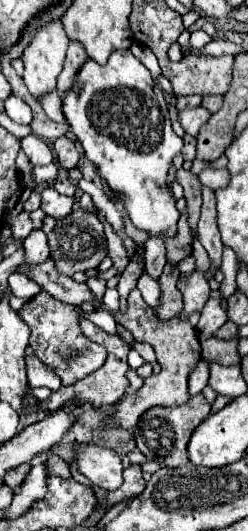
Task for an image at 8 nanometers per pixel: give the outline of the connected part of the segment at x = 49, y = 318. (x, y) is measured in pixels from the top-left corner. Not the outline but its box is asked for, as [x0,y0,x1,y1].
[18,290,108,386]

